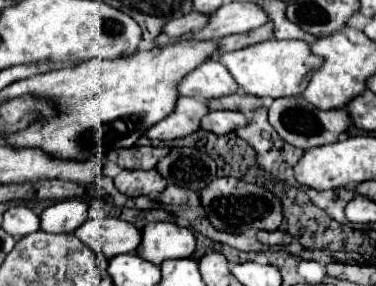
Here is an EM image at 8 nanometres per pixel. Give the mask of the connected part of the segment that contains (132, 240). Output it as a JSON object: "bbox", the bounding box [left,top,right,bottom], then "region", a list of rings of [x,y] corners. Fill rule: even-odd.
{"bbox":[74,217,142,259],"region":[[[118,217],[90,219],[82,229],[76,229],[74,235],[106,259],[122,253],[134,253],[142,241],[140,231]]]}

